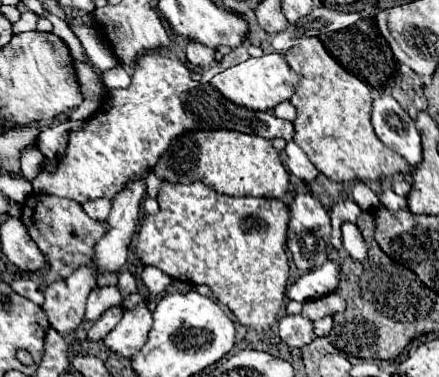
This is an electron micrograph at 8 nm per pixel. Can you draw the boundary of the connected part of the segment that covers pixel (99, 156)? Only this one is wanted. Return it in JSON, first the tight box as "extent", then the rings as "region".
{"extent":[33,54,295,204],"region":[[[159,54],[141,56],[137,60],[135,74],[131,78],[131,86],[125,90],[111,90],[107,102],[121,102],[121,104],[103,108],[97,116],[93,116],[85,122],[85,128],[81,132],[71,132],[67,152],[57,162],[57,170],[43,172],[41,176],[35,178],[35,182],[33,182],[35,192],[71,198],[79,204],[83,204],[87,200],[95,200],[95,198],[109,198],[111,200],[137,172],[155,166],[155,162],[167,150],[167,146],[171,144],[171,140],[175,136],[183,134],[185,130],[195,130],[197,126],[201,126],[203,130],[229,128],[229,130],[239,130],[245,134],[257,134],[257,136],[263,136],[267,140],[283,138],[289,142],[295,136],[293,122],[281,120],[269,112],[253,112],[249,108],[235,106],[233,102],[223,98],[223,94],[219,94],[219,90],[215,90],[211,84],[195,82],[189,76],[189,70],[181,62],[169,60],[169,58],[159,56]]]}

